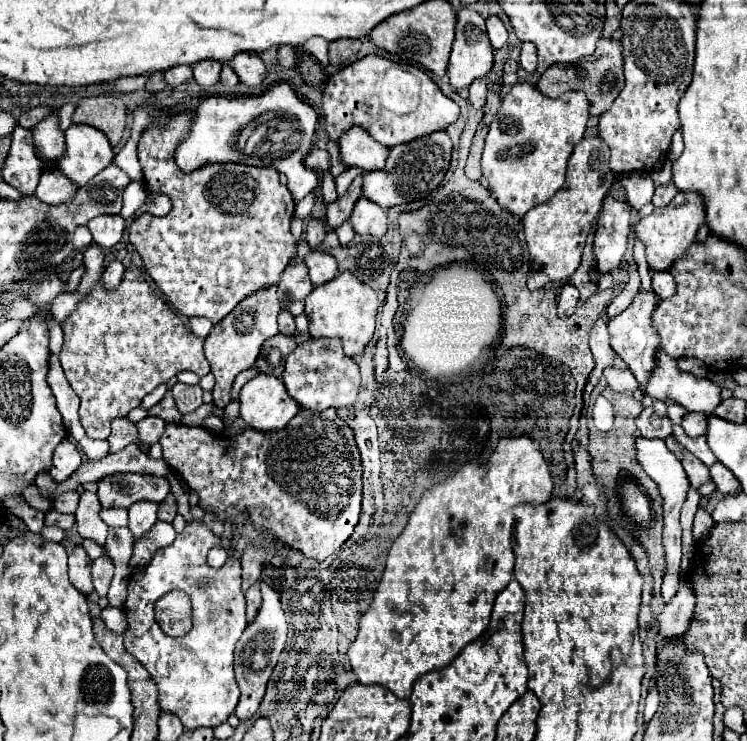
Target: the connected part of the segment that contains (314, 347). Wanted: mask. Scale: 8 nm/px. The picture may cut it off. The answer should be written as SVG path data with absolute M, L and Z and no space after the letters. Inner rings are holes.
M309 339L287 357L283 381L289 395L311 411L325 411L327 407L353 405L359 391L359 367L341 349L339 339Z

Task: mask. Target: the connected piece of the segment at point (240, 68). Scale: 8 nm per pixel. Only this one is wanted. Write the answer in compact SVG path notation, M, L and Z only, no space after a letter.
M239 53L237 57L233 57L233 61L229 65L235 69L241 83L245 83L249 87L261 85L263 79L267 77L265 63L259 59L259 55L253 55L253 53Z

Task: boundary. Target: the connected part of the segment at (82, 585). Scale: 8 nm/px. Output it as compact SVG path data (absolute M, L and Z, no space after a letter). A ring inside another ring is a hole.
M77 545L69 553L69 581L85 595L93 593L93 581L91 581L91 559L83 551L81 545Z

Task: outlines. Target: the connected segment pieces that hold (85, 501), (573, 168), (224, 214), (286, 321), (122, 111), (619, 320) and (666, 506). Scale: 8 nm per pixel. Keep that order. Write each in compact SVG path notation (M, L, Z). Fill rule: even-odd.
M83 491L77 513L75 513L77 531L83 539L91 539L97 545L101 545L103 547L103 557L109 557L109 553L105 549L105 539L107 539L109 527L101 521L99 511L101 511L101 505L99 505L97 495L91 493L91 491Z
M599 135L583 137L575 145L575 151L567 165L567 177L563 187L545 203L533 207L523 217L525 239L531 255L531 275L527 287L537 291L551 281L567 281L581 263L585 239L593 229L603 197L615 183L615 175L609 169L609 147Z
M179 113L167 127L151 127L139 145L139 161L145 173L145 183L151 193L169 195L173 207L165 217L139 215L129 227L129 241L139 251L143 265L153 283L187 317L207 317L219 323L245 297L279 283L279 275L295 255L297 241L289 231L289 221L295 211L293 197L279 183L279 173L267 167L247 167L237 163L205 165L197 173L181 173L175 167L175 145L189 133L191 113Z
M289 311L279 313L279 333L295 335L295 317Z
M97 95L83 97L73 113L73 123L85 123L107 135L109 143L115 147L121 141L125 129L127 107L121 97Z
M639 291L635 295L635 301L633 305L613 317L609 321L609 333L611 333L611 347L615 349L615 353L627 363L627 367L631 369L631 373L635 375L635 379L639 381L639 387L641 391L645 393L647 389L647 383L649 383L649 377L657 365L657 351L661 349L661 341L655 337L655 329L653 329L653 311L655 311L655 301L653 301L653 293L647 293L647 291Z
M637 437L635 441L635 453L637 453L637 461L643 467L643 471L655 481L661 497L663 497L663 545L665 545L665 561L667 561L667 573L663 577L663 587L661 587L661 595L663 601L667 604L679 589L679 563L681 563L681 525L679 525L679 513L681 513L681 505L687 497L687 489L689 489L689 479L683 471L681 461L667 449L665 441L661 439L645 439L645 437Z

